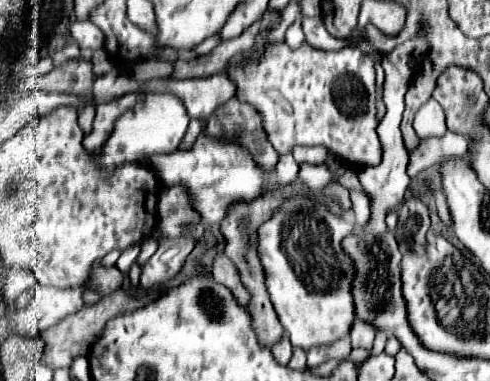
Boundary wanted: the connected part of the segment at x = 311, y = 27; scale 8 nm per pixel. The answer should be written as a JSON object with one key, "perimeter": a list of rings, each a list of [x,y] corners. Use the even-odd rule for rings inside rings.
{"perimeter":[[[320,16],[316,18],[302,18],[302,30],[306,34],[306,42],[318,50],[340,50],[340,48],[348,48],[352,46],[350,40],[340,40],[330,36],[328,32],[324,32],[324,22]]]}

